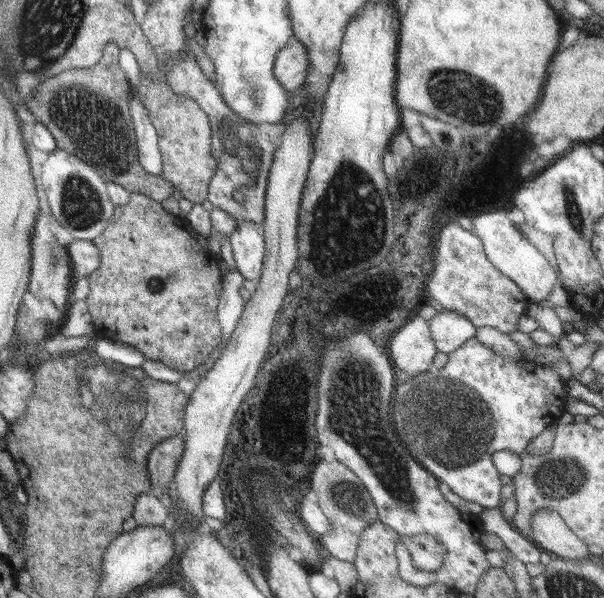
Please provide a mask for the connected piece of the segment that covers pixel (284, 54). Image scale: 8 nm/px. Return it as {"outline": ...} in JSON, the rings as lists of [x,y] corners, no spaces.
{"outline":[[[292,37],[275,58],[275,78],[284,85],[284,90],[292,93],[305,84],[308,73],[309,57],[305,45]]]}

